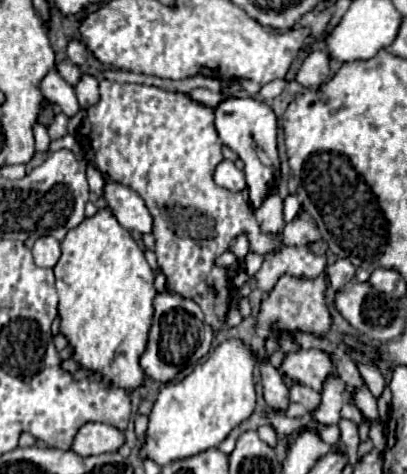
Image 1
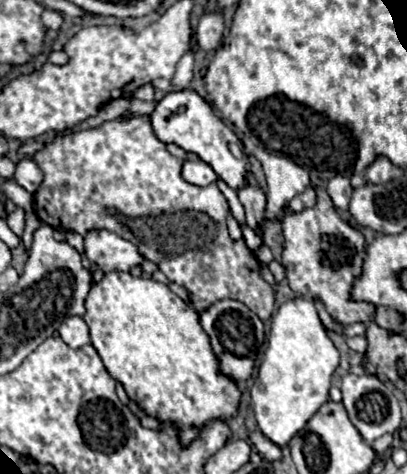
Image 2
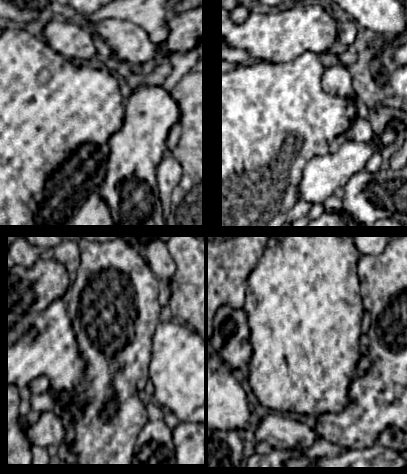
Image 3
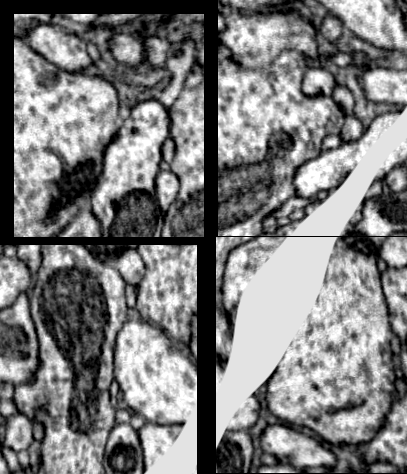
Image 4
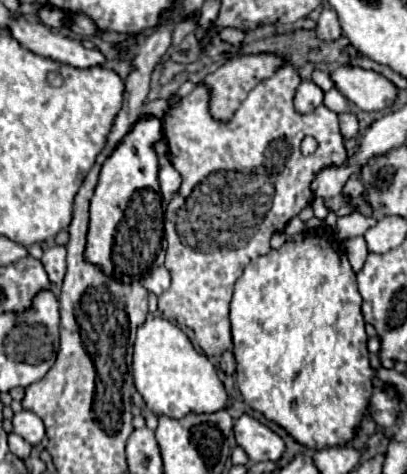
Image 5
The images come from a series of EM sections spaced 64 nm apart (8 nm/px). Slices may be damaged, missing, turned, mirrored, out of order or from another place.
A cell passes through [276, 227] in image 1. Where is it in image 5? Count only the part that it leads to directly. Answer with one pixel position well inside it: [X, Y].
[158, 282]

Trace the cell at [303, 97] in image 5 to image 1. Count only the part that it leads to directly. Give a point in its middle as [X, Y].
[86, 91]

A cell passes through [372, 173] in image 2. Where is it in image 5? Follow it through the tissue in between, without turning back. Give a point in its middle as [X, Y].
[1, 252]

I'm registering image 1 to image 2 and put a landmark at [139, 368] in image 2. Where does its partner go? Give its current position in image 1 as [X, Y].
[79, 315]

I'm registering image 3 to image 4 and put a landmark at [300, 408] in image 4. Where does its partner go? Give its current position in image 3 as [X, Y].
[279, 393]

